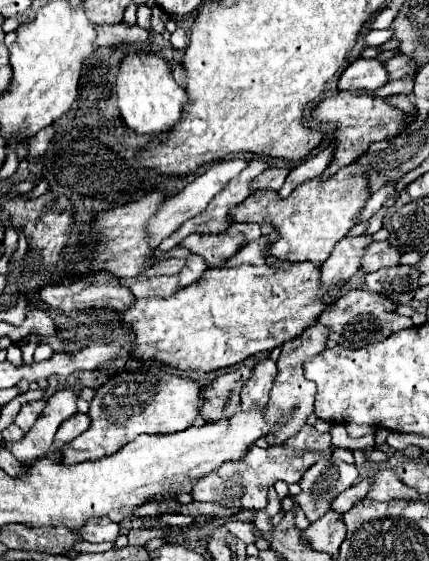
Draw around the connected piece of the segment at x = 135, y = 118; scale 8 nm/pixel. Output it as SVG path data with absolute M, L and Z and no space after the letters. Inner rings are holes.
M128 55L120 65L116 93L122 121L140 135L170 131L180 121L188 101L188 93L174 81L170 67L158 55Z

